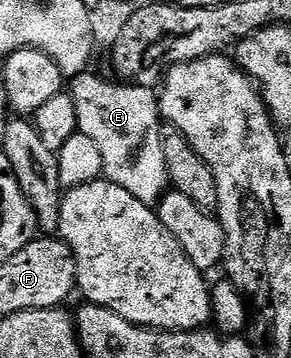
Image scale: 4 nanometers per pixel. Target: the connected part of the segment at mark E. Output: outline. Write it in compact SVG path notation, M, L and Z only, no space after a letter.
M86 71L70 80L69 92L77 107L79 132L87 135L96 143L103 158L103 175L106 180L117 183L137 199L149 206L158 204L168 190L167 168L163 149L163 127L159 116L159 98L153 87L143 88L140 85L128 85L103 78Z

